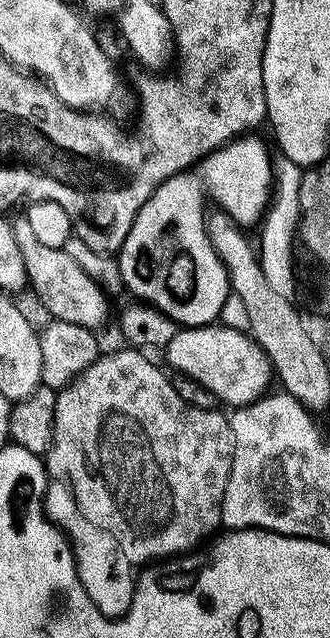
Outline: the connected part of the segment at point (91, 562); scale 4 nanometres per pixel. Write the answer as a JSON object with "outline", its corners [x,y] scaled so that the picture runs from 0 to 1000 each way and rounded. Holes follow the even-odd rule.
{"outline":[[[394,542],[370,544],[370,547],[370,552],[342,552],[333,558],[297,556],[288,569],[270,574],[252,586],[230,589],[200,608],[173,614],[167,661],[161,663],[161,696],[139,708],[130,724],[139,748],[145,749],[130,785],[139,813],[170,821],[197,835],[218,854],[221,868],[230,875],[233,904],[242,908],[255,923],[264,925],[267,936],[276,937],[291,953],[312,964],[342,970],[379,966],[385,956],[394,955],[397,944],[406,940],[412,901],[385,870],[403,878],[418,878],[427,887],[455,882],[452,871],[467,871],[461,876],[476,881],[497,879],[503,875],[536,875],[552,868],[582,867],[606,854],[597,853],[606,846],[624,845],[621,848],[630,848],[673,826],[670,795],[676,793],[676,781],[682,779],[688,755],[706,729],[706,682],[694,666],[694,652],[685,647],[670,647],[670,643],[585,639],[576,633],[561,633],[555,624],[542,624],[542,618],[524,608],[524,596],[515,591],[500,591],[439,560],[442,553],[436,550]],[[324,803],[336,809],[355,803],[355,818],[361,821],[355,845],[330,829],[309,824],[324,815]]]}

